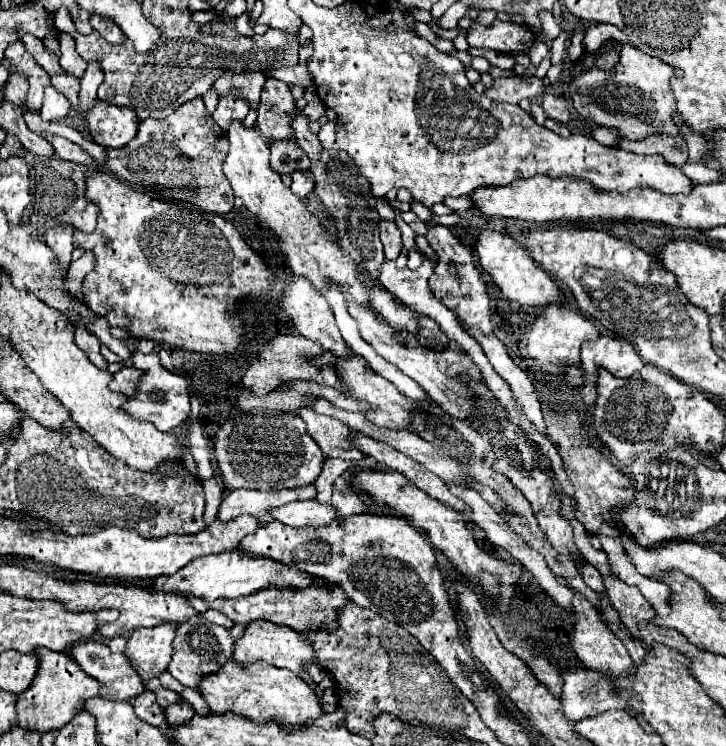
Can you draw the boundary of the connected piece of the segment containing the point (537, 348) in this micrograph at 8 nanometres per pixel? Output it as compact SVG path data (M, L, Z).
M548 306L540 312L528 332L528 356L540 364L540 368L554 376L564 376L568 366L580 364L580 346L586 340L598 340L600 332L592 320L586 320L568 306Z

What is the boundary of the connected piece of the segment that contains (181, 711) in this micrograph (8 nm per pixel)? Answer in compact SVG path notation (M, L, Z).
M180 700L180 702L170 704L170 706L164 710L164 716L166 716L166 722L168 722L170 726L182 726L182 724L190 722L190 716L194 716L194 708L192 708L188 702Z

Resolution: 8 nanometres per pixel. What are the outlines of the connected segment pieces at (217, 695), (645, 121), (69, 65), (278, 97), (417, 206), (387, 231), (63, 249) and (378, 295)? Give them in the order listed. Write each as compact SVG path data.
M230 660L226 666L222 666L222 672L202 678L200 694L208 702L212 714L234 712L254 718L256 722L278 720L286 730L298 728L322 714L314 690L306 682L302 682L302 678L298 678L290 670L282 670L266 662L242 664Z
M620 44L620 58L612 70L592 66L568 82L568 96L576 112L594 122L596 126L616 130L620 138L642 140L650 134L678 134L678 126L672 122L676 102L670 90L670 66L662 60L642 54L632 44Z
M62 34L60 50L62 50L60 66L62 66L68 74L72 74L72 76L76 76L76 78L82 78L84 72L86 72L86 66L88 66L88 64L78 56L78 52L76 52L76 44L74 44L74 40L72 40L70 34Z
M266 76L266 84L262 88L262 100L258 108L256 128L260 128L262 136L268 140L292 140L290 134L290 118L294 118L294 100L288 84Z
M412 202L412 212L424 222L424 224L430 224L430 222L434 222L434 212L430 210L430 208L426 208L426 206L422 206L420 202Z
M380 218L378 230L380 230L380 240L384 244L386 260L396 260L400 256L400 250L402 250L402 238L400 238L400 230L398 230L396 222Z
M46 230L44 234L46 246L56 254L58 266L64 272L70 266L70 256L72 256L72 232L70 230Z
M376 286L374 290L370 290L370 302L382 314L382 318L394 328L410 334L418 332L416 312L404 306L402 302L398 302L388 290L382 290L380 286Z

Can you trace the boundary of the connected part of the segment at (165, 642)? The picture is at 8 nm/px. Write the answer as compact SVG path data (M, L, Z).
M154 626L154 630L134 630L128 638L124 656L142 680L162 674L172 660L172 640L176 626Z

